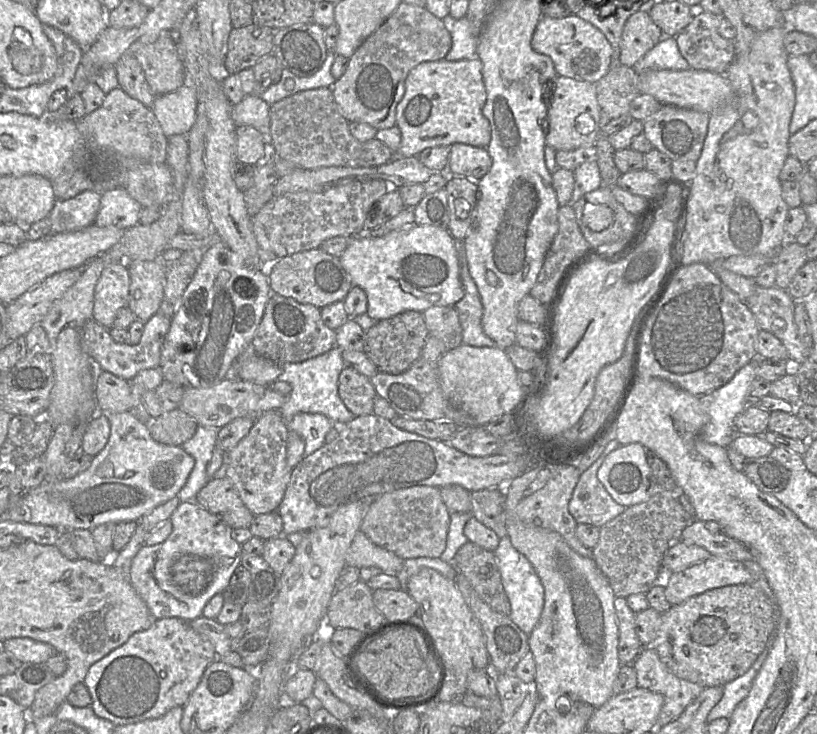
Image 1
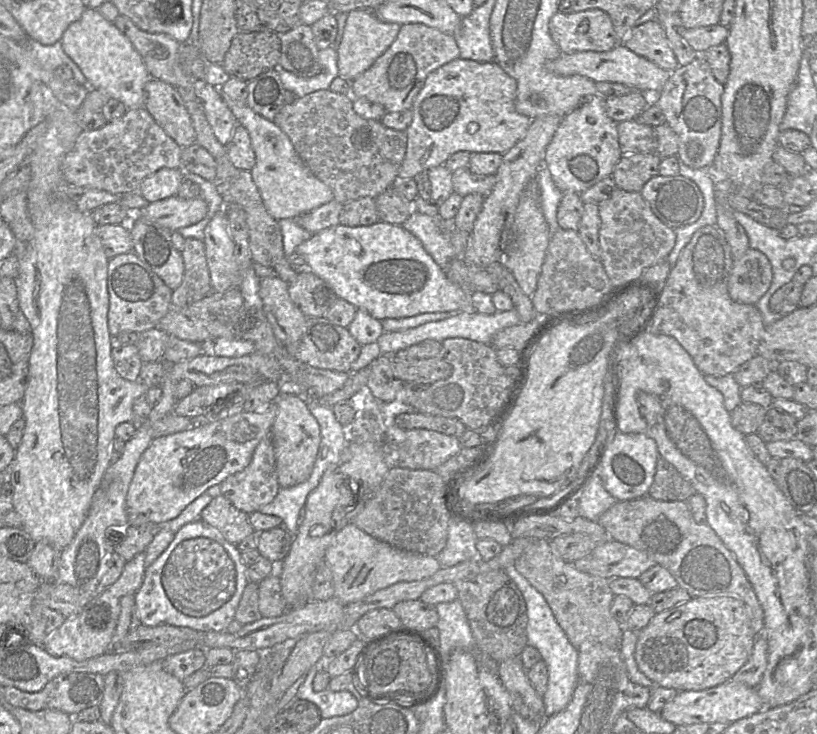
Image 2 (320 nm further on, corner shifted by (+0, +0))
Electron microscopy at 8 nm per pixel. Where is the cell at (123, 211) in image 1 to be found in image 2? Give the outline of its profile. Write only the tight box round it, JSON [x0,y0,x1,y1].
[138,168,183,203]

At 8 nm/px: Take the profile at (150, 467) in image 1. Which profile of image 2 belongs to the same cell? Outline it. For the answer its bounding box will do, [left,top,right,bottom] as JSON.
[128,403,277,526]

